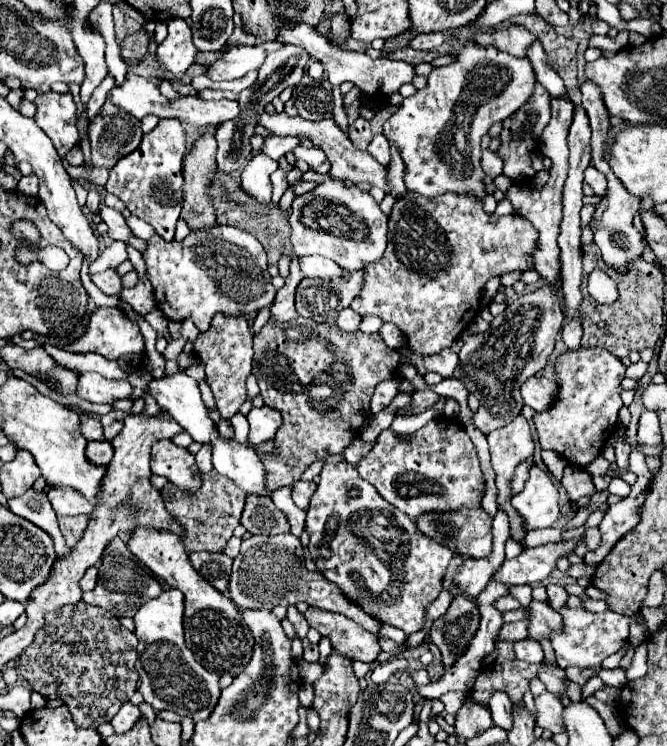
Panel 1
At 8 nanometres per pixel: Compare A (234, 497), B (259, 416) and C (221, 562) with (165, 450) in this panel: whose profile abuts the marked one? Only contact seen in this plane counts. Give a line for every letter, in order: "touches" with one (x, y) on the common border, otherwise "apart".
A: touches (187, 493)
B: apart
C: apart

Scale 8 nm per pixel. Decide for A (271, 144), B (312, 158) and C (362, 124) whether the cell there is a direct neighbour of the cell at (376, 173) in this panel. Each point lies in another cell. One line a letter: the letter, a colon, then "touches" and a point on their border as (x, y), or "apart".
A: touches (286, 135)
B: touches (322, 149)
C: touches (353, 143)

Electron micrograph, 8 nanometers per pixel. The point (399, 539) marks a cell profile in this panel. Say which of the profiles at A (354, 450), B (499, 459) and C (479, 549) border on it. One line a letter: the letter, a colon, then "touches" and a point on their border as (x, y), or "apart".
A: touches (350, 463)
B: apart
C: touches (434, 537)

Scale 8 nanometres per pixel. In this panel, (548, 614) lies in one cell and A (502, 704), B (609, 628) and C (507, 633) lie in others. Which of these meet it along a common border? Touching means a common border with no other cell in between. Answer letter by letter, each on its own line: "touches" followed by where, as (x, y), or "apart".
A: apart
B: touches (562, 625)
C: touches (528, 627)

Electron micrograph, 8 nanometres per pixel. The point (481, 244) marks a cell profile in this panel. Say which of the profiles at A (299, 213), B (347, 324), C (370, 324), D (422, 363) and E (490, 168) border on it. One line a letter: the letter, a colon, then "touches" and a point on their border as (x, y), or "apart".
A: touches (386, 245)
B: touches (356, 311)
C: touches (376, 316)
D: touches (425, 355)
E: apart

